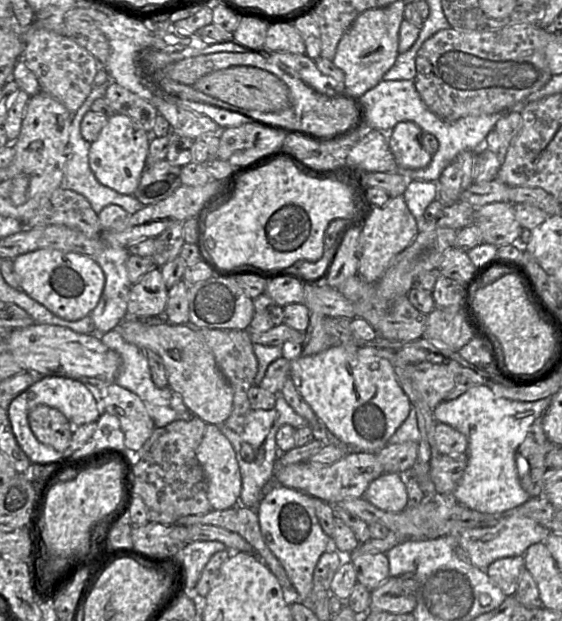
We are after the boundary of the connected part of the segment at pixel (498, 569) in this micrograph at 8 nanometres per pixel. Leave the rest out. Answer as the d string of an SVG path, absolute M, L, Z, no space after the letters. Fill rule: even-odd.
M523 556L501 558L491 563L486 574L506 597L514 596L520 573L525 569Z

